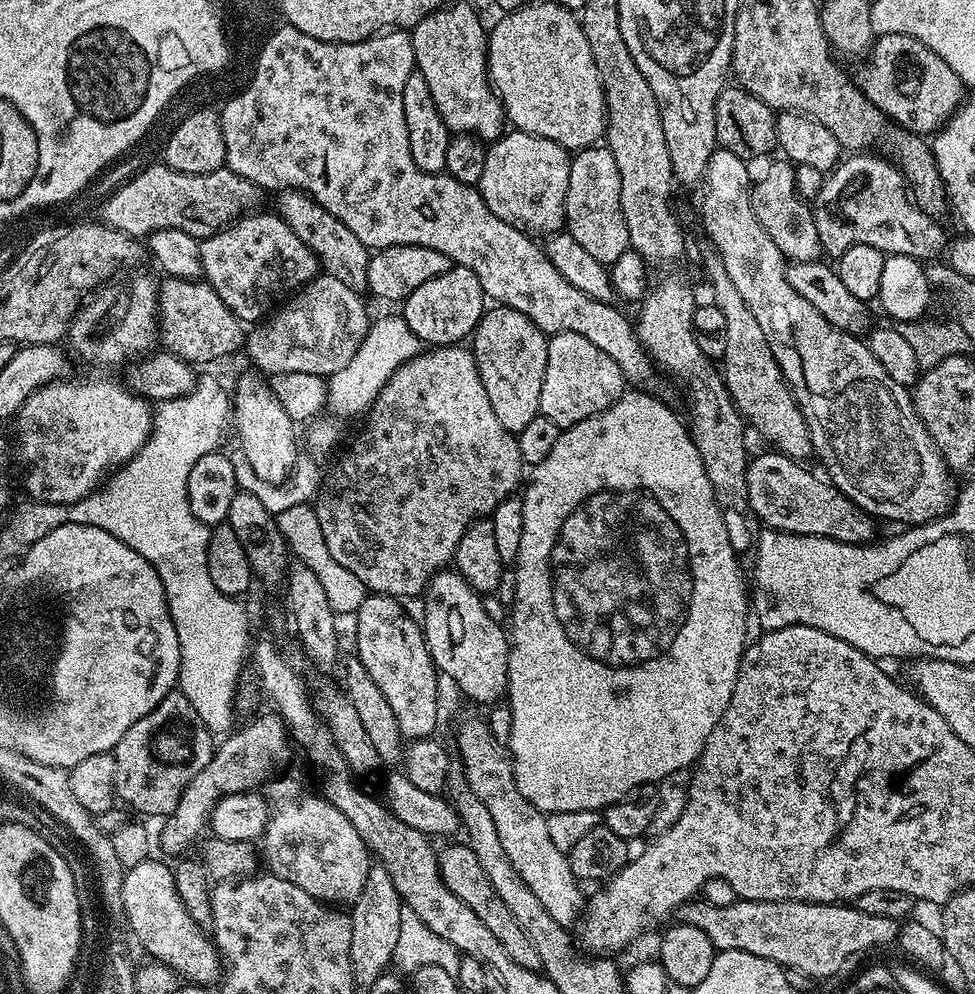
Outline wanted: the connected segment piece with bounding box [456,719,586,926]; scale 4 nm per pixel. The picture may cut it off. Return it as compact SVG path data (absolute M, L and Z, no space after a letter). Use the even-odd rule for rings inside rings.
M480 719L464 720L457 726L456 748L460 751L461 758L464 759L462 771L466 782L470 782L470 790L474 790L474 794L478 794L478 798L482 798L482 802L486 802L486 806L493 809L495 815L500 817L496 821L498 838L502 838L502 850L506 850L506 858L514 862L514 870L518 870L518 874L528 883L530 890L534 890L538 902L546 906L546 914L550 914L554 922L565 926L572 926L572 923L575 925L584 915L586 892L584 896L583 890L580 889L583 888L581 881L577 880L576 875L570 870L570 862L565 852L558 850L558 846L554 846L554 841L546 830L547 815L539 812L529 800L522 798L522 794L517 790L516 779L512 773L512 762L506 755L505 745L492 735L492 729L483 719Z

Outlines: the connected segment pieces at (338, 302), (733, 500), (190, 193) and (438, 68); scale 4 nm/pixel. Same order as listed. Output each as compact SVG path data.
M327 274L317 275L316 279L309 280L283 307L276 310L281 312L273 311L267 319L253 327L257 327L253 332L251 329L247 333L246 353L248 352L248 360L252 363L249 365L264 374L301 372L325 378L333 376L338 370L342 370L342 366L346 366L346 362L350 362L350 358L354 358L358 346L362 346L368 333L370 315L368 316L368 308L360 296L363 295L357 289L346 286L346 282L338 282L338 278Z
M668 272L656 280L656 285L649 287L642 297L639 305L640 317L635 317L634 327L636 337L652 357L652 363L661 373L669 372L678 383L684 387L684 396L688 399L687 423L690 425L692 441L698 446L698 454L702 458L702 466L706 469L707 478L714 490L715 502L722 510L732 509L742 513L748 512L749 494L746 489L746 469L750 459L750 451L744 445L744 432L746 421L736 408L728 387L724 385L721 369L707 356L698 350L698 342L694 342L692 319L698 303L698 297L692 293L692 288L676 272Z
M157 162L142 172L137 171L130 184L116 188L102 206L101 221L118 229L119 232L137 238L147 237L158 229L176 229L190 234L202 241L207 236L218 234L229 228L235 220L245 214L251 214L261 207L262 190L254 182L234 174L227 166L214 170L210 174L182 174L163 162Z
M449 3L434 14L426 14L410 35L416 59L415 71L426 78L430 95L449 133L465 132L485 142L504 135L506 117L504 105L488 78L488 32L480 21L481 13L471 3Z

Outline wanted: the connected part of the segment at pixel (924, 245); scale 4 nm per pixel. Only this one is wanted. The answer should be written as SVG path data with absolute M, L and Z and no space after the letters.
M880 154L847 158L825 175L814 201L821 249L832 258L839 258L850 246L874 246L889 256L912 256L921 262L939 257L946 248L944 232L913 202L899 168Z

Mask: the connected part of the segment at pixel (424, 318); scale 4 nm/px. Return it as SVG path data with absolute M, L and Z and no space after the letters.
M453 266L446 274L430 278L402 302L404 321L428 346L456 346L467 341L486 311L486 297L478 278L470 270Z

